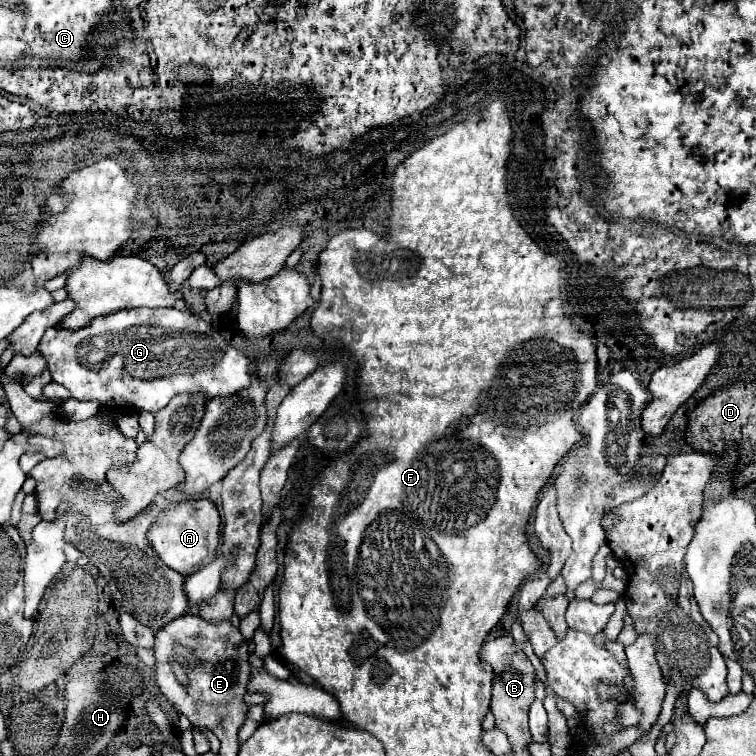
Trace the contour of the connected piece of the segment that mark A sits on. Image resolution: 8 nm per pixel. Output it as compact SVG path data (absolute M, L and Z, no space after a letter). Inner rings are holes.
M209 498L185 500L167 506L157 516L157 520L149 528L149 542L151 548L161 556L161 560L169 568L177 570L183 576L189 576L191 572L197 572L215 558L219 546L219 526L221 526L219 510Z

